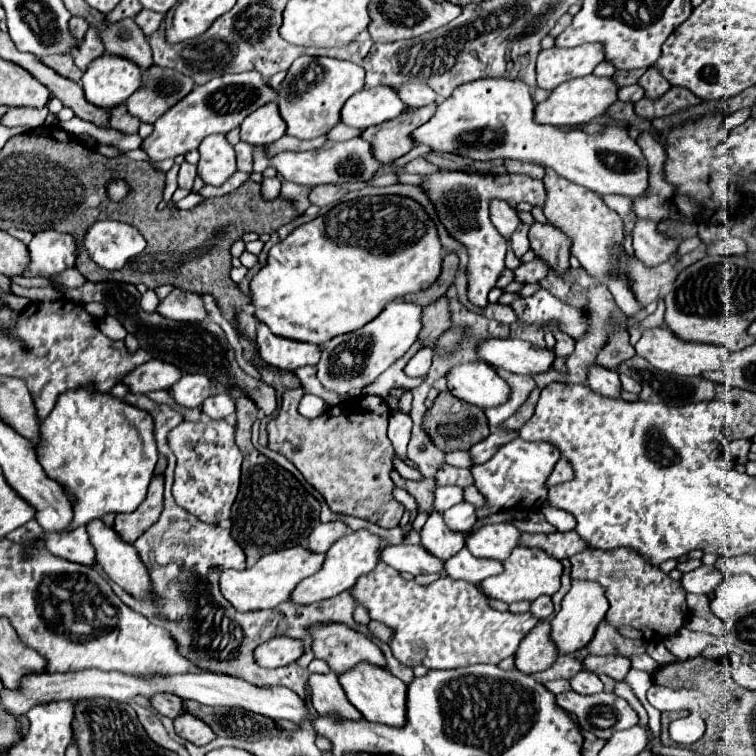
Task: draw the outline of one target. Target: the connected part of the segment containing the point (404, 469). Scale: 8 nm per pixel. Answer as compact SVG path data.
M394 456L393 458L393 465L398 473L405 479L410 479L413 481L419 481L420 479L423 479L423 475L418 470L411 468L397 456Z

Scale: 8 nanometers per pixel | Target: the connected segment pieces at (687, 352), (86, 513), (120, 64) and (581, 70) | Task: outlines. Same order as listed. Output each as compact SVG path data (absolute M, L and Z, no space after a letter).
M666 325L644 329L640 341L634 347L636 347L636 353L646 361L650 361L656 369L674 373L674 375L702 375L704 371L716 371L720 369L720 365L724 363L724 357L728 355L728 351L718 345L680 341Z
M74 389L60 395L54 411L40 425L36 457L48 479L62 485L72 497L74 517L66 531L108 513L132 513L144 501L158 461L154 421L148 413L108 393Z
M102 55L82 75L80 85L88 103L114 109L140 87L140 69L124 57Z
M584 43L572 49L542 49L536 61L536 85L550 91L564 81L590 75L602 59L604 51L598 43Z

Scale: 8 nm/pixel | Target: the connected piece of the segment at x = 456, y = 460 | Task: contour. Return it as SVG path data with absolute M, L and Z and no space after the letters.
M450 451L444 457L444 463L454 465L454 467L468 467L470 463L470 455L466 451Z

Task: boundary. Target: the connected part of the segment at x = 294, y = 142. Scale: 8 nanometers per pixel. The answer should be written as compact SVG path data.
M284 135L276 143L266 145L264 153L266 153L266 157L274 157L276 153L282 153L282 151L310 151L310 149L320 147L324 141L326 141L326 137L318 137L312 141L300 141L300 139L294 139L290 135Z

